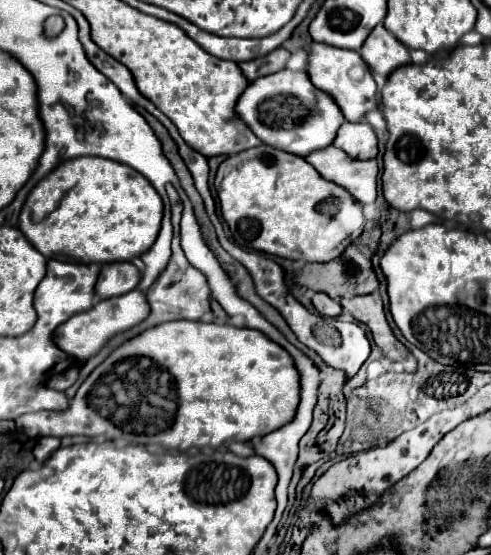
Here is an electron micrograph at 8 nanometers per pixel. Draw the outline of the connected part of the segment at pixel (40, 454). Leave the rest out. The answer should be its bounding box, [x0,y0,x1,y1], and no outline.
[33,437,59,463]

